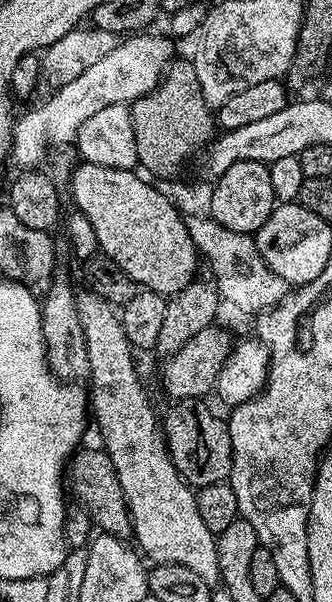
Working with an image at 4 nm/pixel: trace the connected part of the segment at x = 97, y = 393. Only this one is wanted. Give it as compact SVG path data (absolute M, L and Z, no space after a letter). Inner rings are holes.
M83 289L76 294L75 308L81 321L83 336L87 342L89 353L89 405L93 410L93 423L99 426L103 434L102 446L109 461L113 461L113 469L117 469L117 481L121 481L121 493L125 493L127 508L131 514L131 529L138 550L152 564L176 563L185 565L185 569L193 569L193 573L201 576L206 583L215 585L220 582L219 562L217 561L216 532L201 521L201 513L197 509L196 492L179 476L179 470L171 464L171 456L167 453L167 445L161 430L160 420L155 419L155 411L151 408L151 399L139 380L139 371L135 368L135 355L131 343L125 337L123 320L112 304L106 303L97 293Z

